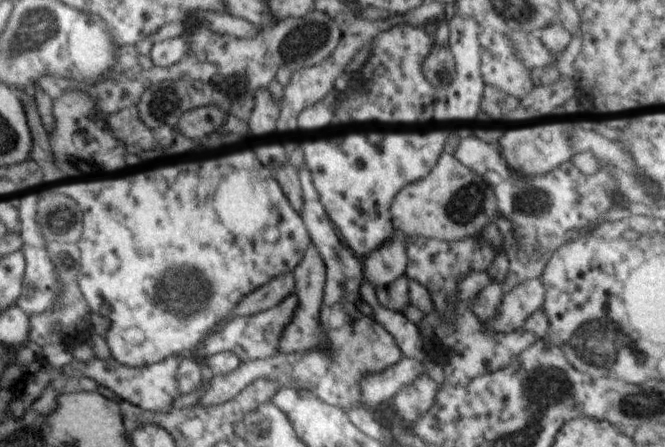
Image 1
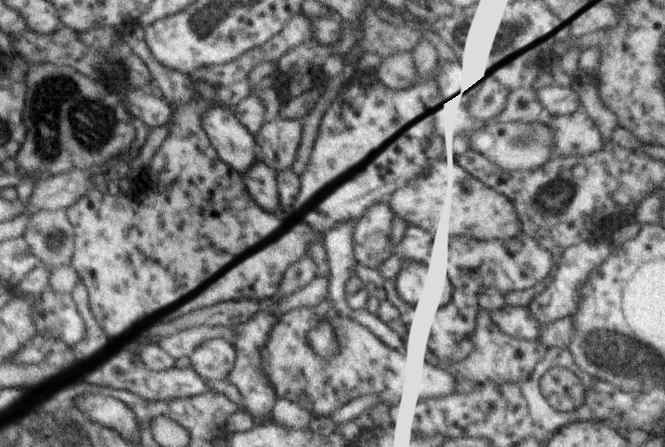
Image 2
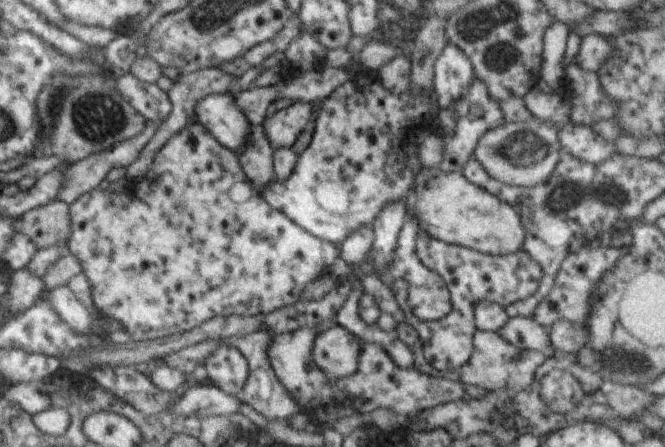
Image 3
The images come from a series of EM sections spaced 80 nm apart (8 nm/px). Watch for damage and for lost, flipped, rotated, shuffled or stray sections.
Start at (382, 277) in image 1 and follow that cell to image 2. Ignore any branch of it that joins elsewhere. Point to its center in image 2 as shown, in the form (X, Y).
(372, 246)

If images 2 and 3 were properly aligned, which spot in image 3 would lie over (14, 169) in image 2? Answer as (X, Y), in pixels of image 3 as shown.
(18, 165)

